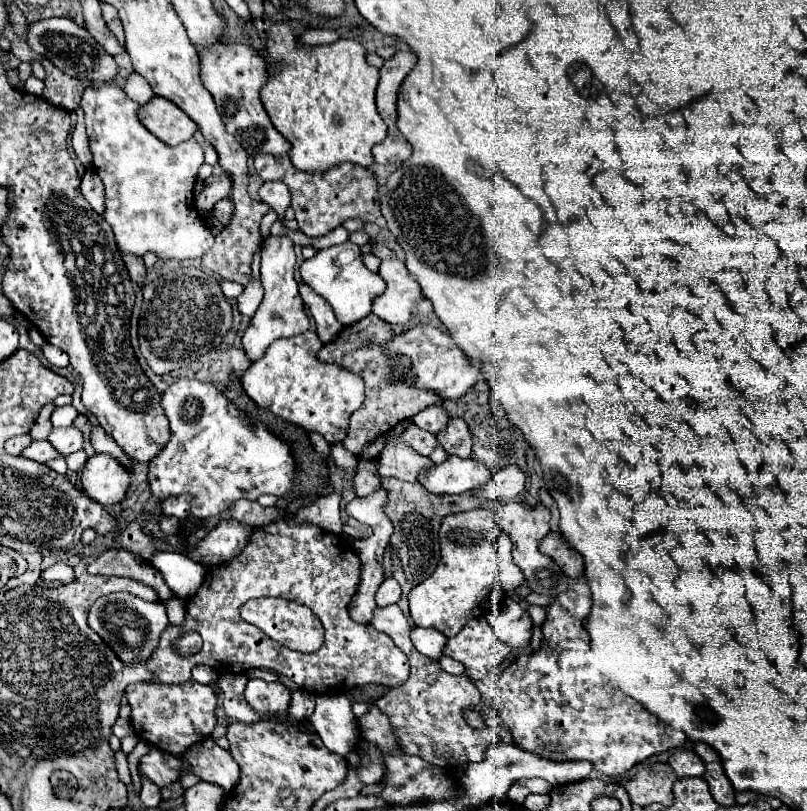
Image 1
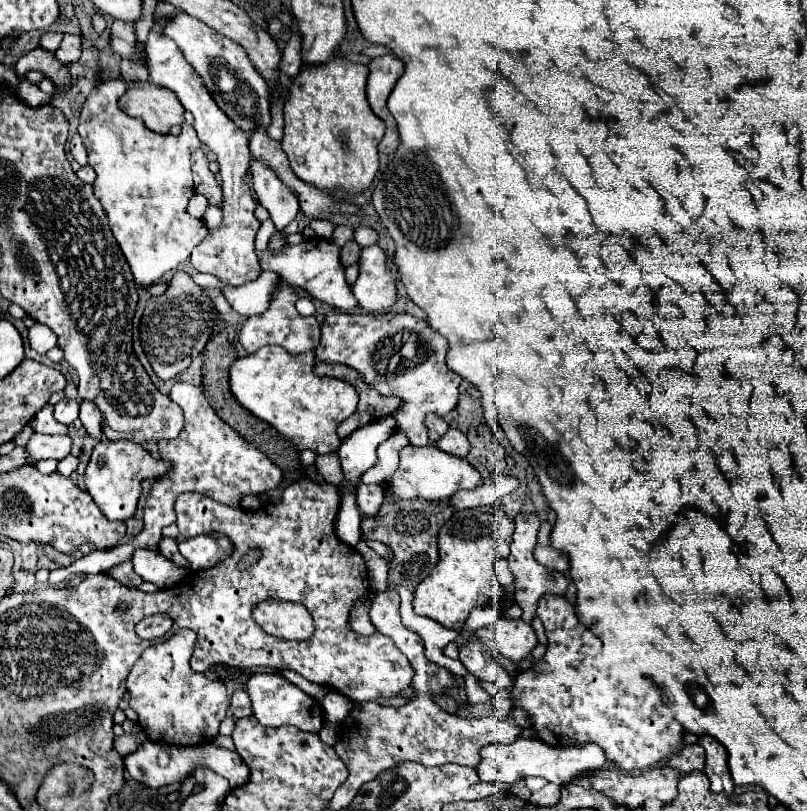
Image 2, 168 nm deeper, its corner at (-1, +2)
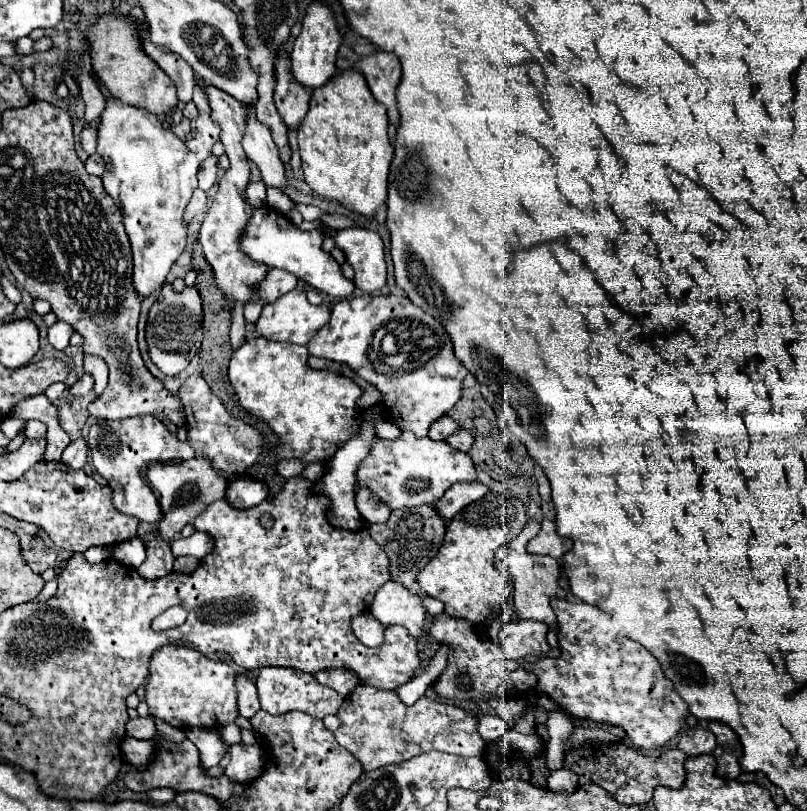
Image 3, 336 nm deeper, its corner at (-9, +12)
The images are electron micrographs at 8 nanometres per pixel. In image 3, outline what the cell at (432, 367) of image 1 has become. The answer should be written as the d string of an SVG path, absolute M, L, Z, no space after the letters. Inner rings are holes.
M359 294L339 300L331 310L329 322L309 340L309 354L343 362L355 370L359 378L367 380L381 392L387 418L401 430L411 430L417 436L425 436L429 426L455 406L455 402L461 398L463 378L467 374L467 368L463 368L463 364L453 354L453 344L445 328L433 316L427 316L419 306L411 304L405 296L395 294ZM391 320L399 320L399 326L393 334L397 336L399 350L413 356L415 370L385 376L373 370L367 352L373 334ZM421 352L433 352L433 356L425 362L419 362Z

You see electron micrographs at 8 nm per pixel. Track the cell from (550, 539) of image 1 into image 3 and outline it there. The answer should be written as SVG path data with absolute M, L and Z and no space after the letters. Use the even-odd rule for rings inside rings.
M543 520L541 522L541 532L533 540L529 540L529 544L527 544L527 552L545 554L545 556L551 556L551 558L557 558L557 560L569 548L571 548L571 540L561 538L555 532L555 522L551 522L551 520Z

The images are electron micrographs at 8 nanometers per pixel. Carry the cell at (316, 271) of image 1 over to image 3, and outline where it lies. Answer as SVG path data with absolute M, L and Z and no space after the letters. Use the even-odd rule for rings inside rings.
M261 206L261 208L253 208L253 214L241 234L239 248L243 254L251 256L251 260L261 262L269 268L291 272L293 276L297 276L299 280L307 282L309 286L317 288L323 294L329 294L333 298L351 296L355 290L353 282L341 274L339 264L331 258L329 252L321 248L321 242L323 236L319 236L319 230L303 232L285 214L273 210L271 206Z

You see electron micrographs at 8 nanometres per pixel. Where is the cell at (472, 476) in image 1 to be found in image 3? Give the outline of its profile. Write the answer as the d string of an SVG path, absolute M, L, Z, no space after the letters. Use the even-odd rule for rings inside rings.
M401 432L397 440L375 438L367 458L357 468L357 484L361 488L367 486L391 510L433 504L453 484L473 482L475 478L477 474L469 454L451 448L447 442L435 442L427 436L419 438L413 432Z

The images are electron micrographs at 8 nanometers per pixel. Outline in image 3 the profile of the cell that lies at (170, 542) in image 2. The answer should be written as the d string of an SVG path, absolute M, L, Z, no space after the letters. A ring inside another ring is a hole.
M183 556L183 558L177 558L175 560L173 570L175 572L181 572L181 574L191 574L191 572L195 572L197 566L199 566L199 560L195 560L193 556Z

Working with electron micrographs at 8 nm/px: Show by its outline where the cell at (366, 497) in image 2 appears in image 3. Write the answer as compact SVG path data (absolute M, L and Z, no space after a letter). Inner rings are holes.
M359 488L357 496L355 496L359 514L363 516L365 522L369 524L385 524L389 520L391 510L385 504L379 504L373 496L367 496L367 492L363 492L363 488Z

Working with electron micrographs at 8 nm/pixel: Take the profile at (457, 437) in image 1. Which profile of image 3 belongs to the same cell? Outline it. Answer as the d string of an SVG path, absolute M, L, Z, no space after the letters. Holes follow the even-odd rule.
M459 430L459 432L455 432L455 434L451 434L449 438L447 438L447 444L451 444L455 450L461 450L461 452L469 452L469 448L471 448L471 444L473 444L473 436L471 436L471 432L467 432L467 430Z

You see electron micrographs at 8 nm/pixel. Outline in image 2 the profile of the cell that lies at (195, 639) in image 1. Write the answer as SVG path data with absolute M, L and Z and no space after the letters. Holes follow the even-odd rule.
M181 628L169 640L151 644L145 650L145 654L135 662L135 666L127 676L127 690L131 694L129 706L139 714L139 726L153 742L163 742L173 746L197 746L203 744L205 740L213 742L213 738L219 732L219 724L225 718L229 706L227 690L223 682L209 680L205 674L197 674L189 668L189 660L195 650L195 644L197 644L197 634L189 628Z

